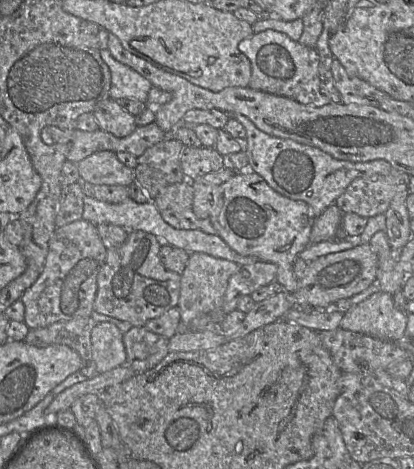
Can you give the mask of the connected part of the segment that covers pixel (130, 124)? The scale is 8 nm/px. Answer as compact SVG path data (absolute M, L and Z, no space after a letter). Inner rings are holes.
M111 98L100 102L92 113L101 130L119 138L127 137L138 127L135 116Z

